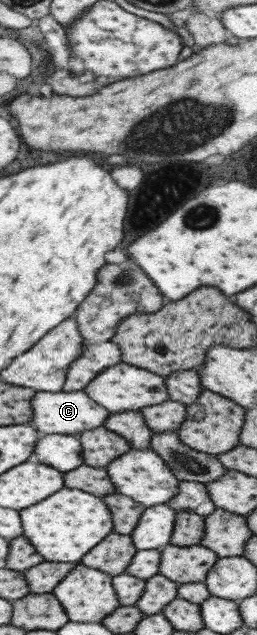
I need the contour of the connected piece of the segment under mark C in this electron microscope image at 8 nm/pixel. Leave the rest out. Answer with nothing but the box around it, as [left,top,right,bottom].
[29,390,108,435]

